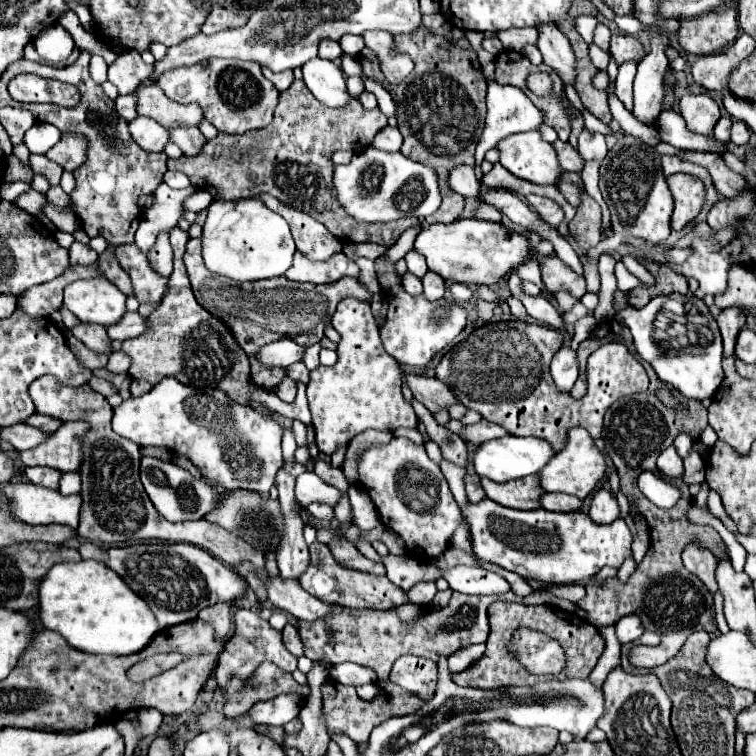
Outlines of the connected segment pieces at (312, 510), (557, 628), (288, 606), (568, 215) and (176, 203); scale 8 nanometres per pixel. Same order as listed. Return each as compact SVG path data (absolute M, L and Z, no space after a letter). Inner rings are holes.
M313 502L313 504L307 506L307 510L309 510L309 514L311 514L313 518L319 518L319 520L323 520L323 522L333 520L333 508L331 508L329 504L325 504L325 502Z
M493 602L489 606L489 626L491 626L491 634L485 642L487 650L483 658L479 660L479 666L473 664L467 670L451 676L455 684L485 688L485 686L523 686L523 684L537 684L541 680L547 680L549 676L533 676L531 672L527 672L525 666L515 658L515 654L509 652L513 634L523 626L527 626L529 630L543 632L561 644L567 656L567 666L563 674L587 678L591 670L597 666L601 652L605 650L605 638L599 634L599 630L593 624L589 624L585 618L577 614L569 614L555 606L525 606L525 604L515 604L515 602ZM571 662L575 664L575 668L571 668Z
M267 574L265 586L267 586L267 602L271 602L275 608L285 610L297 620L313 620L329 614L331 606L305 592L297 580L283 580L281 576Z
M499 162L493 164L493 170L491 170L489 174L483 176L483 184L491 186L491 188L505 188L505 190L511 190L511 192L515 192L515 194L519 194L519 196L539 194L539 196L547 196L547 198L555 200L555 202L557 202L559 206L563 206L563 210L565 210L565 222L563 222L557 230L559 230L563 236L569 236L567 222L571 222L571 218L575 216L575 208L569 206L569 204L563 200L563 196L559 194L559 190L557 190L555 186L549 186L549 184L541 186L541 184L525 182L525 180L521 180L521 178L509 174L509 172L499 164Z
M165 182L155 190L154 209L144 213L145 221L141 220L141 226L135 234L135 244L143 254L149 254L153 250L157 234L161 230L175 228L175 224L179 222L179 214L183 212L183 200L193 192L193 186L189 186L187 190L173 190Z

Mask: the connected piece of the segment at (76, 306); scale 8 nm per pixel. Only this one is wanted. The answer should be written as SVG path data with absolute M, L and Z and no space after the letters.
M107 278L77 280L65 286L65 306L81 320L101 326L117 322L125 314L127 296Z

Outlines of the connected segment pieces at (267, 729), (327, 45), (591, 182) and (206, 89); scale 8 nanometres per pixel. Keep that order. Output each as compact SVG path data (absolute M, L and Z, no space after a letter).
M256 725L255 729L259 733L269 736L272 740L275 740L275 742L277 742L277 744L282 746L283 734L284 734L283 727Z
M323 40L319 44L319 56L325 58L325 60L339 60L343 56L343 50L339 46L339 42L333 42L333 40Z
M597 162L585 164L585 168L581 170L581 178L583 178L583 184L585 184L585 192L587 192L589 196L593 196L593 198L601 204L601 208L605 210L607 204L605 204L605 200L601 198L601 192L599 192L599 186L597 186L597 182L599 182L599 164L597 164Z
M209 58L193 66L181 66L163 72L155 84L165 92L167 98L181 104L199 104L205 118L221 132L243 134L247 130L263 128L271 122L277 106L277 88L261 74L261 66L245 60Z

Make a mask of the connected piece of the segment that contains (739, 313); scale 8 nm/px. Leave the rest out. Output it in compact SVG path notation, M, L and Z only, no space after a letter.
M733 306L733 308L721 310L715 320L717 320L721 336L723 336L723 348L725 348L723 356L729 358L735 354L735 344L737 344L737 336L741 332L741 328L745 324L745 314L741 308Z

